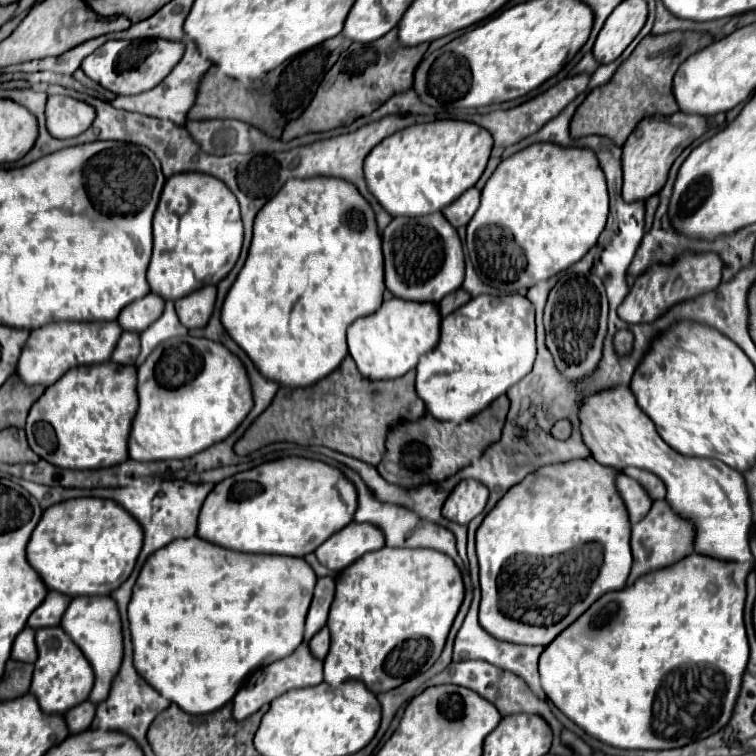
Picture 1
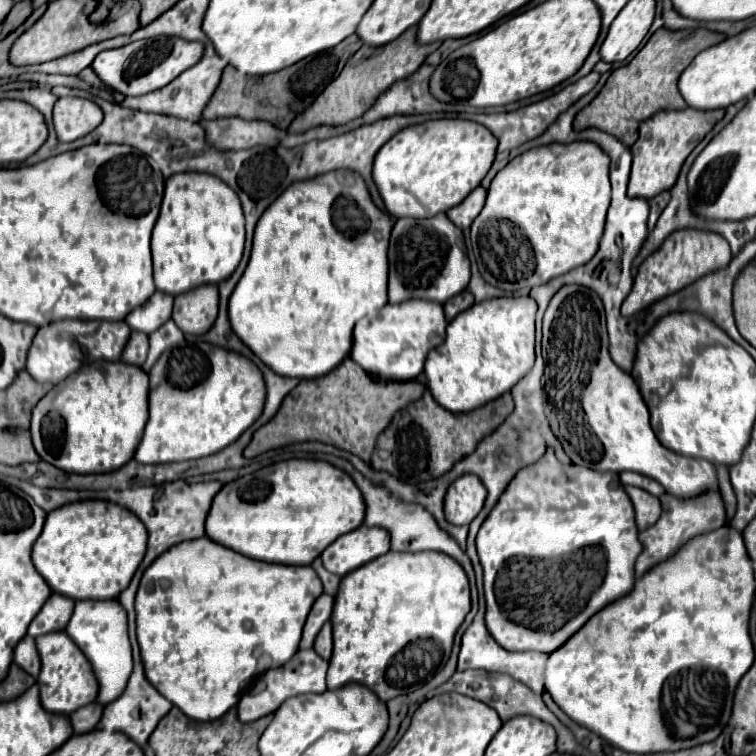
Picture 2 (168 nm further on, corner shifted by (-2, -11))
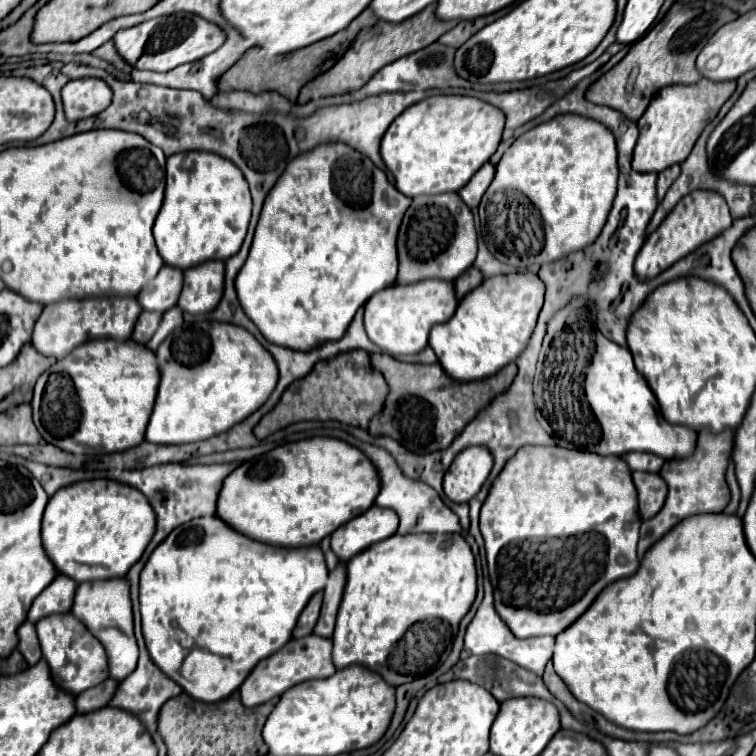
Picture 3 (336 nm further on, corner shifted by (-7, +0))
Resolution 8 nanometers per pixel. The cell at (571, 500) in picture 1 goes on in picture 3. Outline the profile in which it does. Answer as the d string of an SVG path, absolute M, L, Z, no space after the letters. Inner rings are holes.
M524 447L508 461L508 465L504 465L500 477L496 477L496 481L494 481L490 493L488 493L488 499L482 505L480 531L482 531L482 537L484 537L490 581L492 581L492 587L494 587L496 611L498 611L500 619L508 625L508 629L518 639L536 637L536 635L556 637L558 633L568 629L594 603L594 599L600 595L600 591L606 585L636 573L636 569L640 565L640 561L636 557L636 545L638 545L638 539L640 539L642 519L638 515L636 487L634 487L630 475L632 475L632 471L628 469L628 465L624 465L622 459L608 459L608 457L600 457L600 455L584 453L584 451L576 451L576 449L574 451L570 451L570 449L560 451L560 447ZM572 453L576 453L576 455L572 455ZM620 557L624 557L626 563L620 563Z

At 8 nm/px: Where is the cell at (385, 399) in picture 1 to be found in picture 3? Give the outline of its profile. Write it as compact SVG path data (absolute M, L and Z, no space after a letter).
M356 349L356 351L340 353L332 359L318 361L312 369L312 373L308 373L300 381L294 381L284 391L280 403L270 413L266 413L260 419L260 423L254 427L254 435L256 435L256 439L262 441L268 435L288 427L290 423L308 421L308 419L310 421L330 421L330 417L340 423L346 423L346 425L356 425L356 427L368 429L370 417L380 413L380 409L386 401L386 393L388 393L388 385L386 385L382 373L372 369L370 357L366 351Z

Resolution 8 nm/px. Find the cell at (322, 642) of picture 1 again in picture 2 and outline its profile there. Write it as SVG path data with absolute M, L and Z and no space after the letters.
M331 620L327 624L323 624L323 628L319 630L319 636L315 638L315 644L313 644L313 650L329 660L331 658L331 652L333 652L333 640L331 640Z

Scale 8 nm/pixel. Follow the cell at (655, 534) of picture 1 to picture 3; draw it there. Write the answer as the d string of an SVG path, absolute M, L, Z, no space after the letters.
M700 433L698 447L692 457L664 463L660 477L668 483L668 497L656 517L642 521L640 543L638 543L640 559L656 541L660 541L660 537L664 537L682 519L698 515L698 513L722 513L724 511L724 507L730 501L730 489L726 485L724 473L726 473L730 451L732 451L732 437L734 433L724 433L724 437L712 437L712 433Z

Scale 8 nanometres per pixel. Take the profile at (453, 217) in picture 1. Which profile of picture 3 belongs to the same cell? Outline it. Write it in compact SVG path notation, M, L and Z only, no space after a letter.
M486 163L478 169L478 173L472 177L472 181L468 181L468 185L464 185L464 189L460 189L460 197L462 201L470 207L470 209L476 209L482 195L486 193L488 185L492 183L494 179L494 165L492 163Z

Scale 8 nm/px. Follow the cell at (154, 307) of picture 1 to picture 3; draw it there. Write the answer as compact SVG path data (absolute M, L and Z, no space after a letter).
M164 265L160 273L152 279L152 285L146 285L136 299L144 311L166 313L176 305L180 289L182 289L180 269L168 269L168 265Z

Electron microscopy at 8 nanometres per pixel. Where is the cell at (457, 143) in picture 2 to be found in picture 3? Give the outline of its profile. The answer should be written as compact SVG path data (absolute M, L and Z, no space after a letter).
M436 95L428 97L412 109L406 109L390 127L388 133L384 133L384 141L380 145L380 155L394 175L394 185L400 193L406 197L418 197L418 195L440 195L450 191L460 191L472 175L488 163L488 159L496 153L500 145L504 129L504 113L496 109L490 103L484 103L474 97L462 97L462 95Z

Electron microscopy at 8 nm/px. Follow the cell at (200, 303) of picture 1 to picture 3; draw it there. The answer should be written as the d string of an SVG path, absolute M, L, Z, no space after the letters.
M212 261L212 265L198 265L184 273L184 289L178 299L178 307L190 315L202 315L216 309L224 291L224 263Z

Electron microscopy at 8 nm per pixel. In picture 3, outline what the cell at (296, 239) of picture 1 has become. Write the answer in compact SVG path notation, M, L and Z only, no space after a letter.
M330 143L330 145L322 145L316 147L312 153L302 153L296 159L292 159L292 163L288 163L288 169L284 171L284 177L280 177L280 181L276 181L276 185L272 187L272 193L268 193L262 213L260 213L260 221L254 233L254 241L250 247L250 255L244 263L244 267L240 269L238 277L236 277L236 293L238 293L238 301L244 309L244 313L248 315L248 319L258 327L258 331L264 335L266 341L280 345L280 347L288 347L292 351L302 351L308 353L312 349L318 349L320 345L328 343L328 341L338 341L344 337L350 321L354 319L356 311L378 291L390 287L396 281L396 273L398 273L398 255L396 255L396 235L398 235L398 227L400 221L408 209L412 199L404 197L400 191L396 191L394 185L388 183L386 173L382 169L378 169L376 165L372 165L372 161L368 161L368 157L364 157L362 153L356 153L354 149L348 149L348 145L340 145L340 143Z

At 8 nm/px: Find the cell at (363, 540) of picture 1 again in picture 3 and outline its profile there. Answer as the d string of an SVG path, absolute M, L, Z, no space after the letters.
M372 505L360 517L354 517L352 521L336 529L332 533L330 545L336 557L342 563L346 563L354 555L368 549L370 545L392 537L396 529L398 529L396 513L392 509L382 509L378 505Z

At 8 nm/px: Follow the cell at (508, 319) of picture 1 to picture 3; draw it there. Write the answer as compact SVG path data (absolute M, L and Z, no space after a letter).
M514 273L490 277L458 303L452 321L432 327L430 347L442 369L458 383L492 377L522 355L534 333L542 303L544 283L538 275Z

